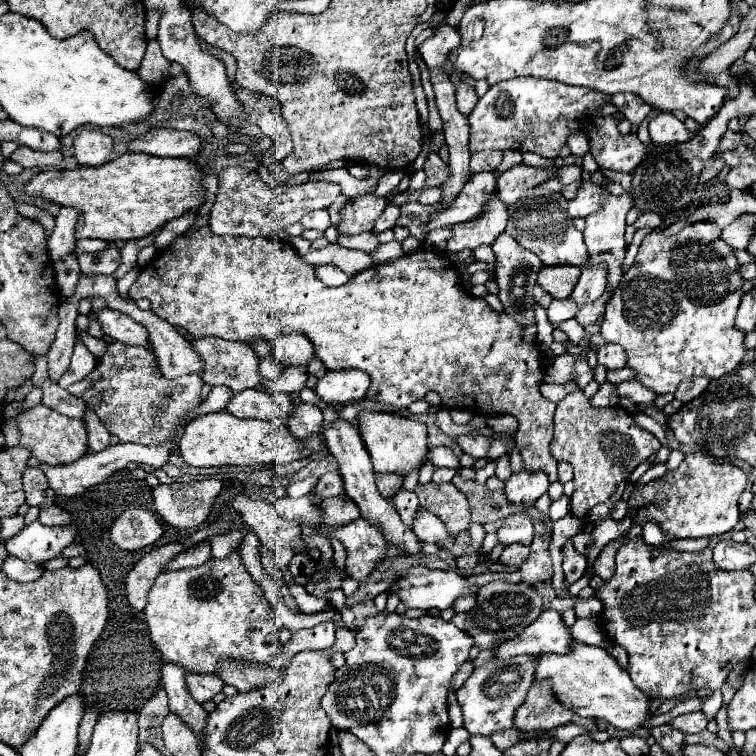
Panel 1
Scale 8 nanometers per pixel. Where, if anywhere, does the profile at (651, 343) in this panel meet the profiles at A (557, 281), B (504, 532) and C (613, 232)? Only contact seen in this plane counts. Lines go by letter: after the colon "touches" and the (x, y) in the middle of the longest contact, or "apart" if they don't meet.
A: apart
B: apart
C: touches (618, 282)

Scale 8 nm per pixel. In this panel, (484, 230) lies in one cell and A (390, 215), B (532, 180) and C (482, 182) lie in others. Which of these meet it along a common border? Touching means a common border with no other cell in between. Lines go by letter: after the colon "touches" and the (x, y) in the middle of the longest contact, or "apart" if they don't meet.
A: apart
B: touches (501, 200)
C: touches (476, 218)

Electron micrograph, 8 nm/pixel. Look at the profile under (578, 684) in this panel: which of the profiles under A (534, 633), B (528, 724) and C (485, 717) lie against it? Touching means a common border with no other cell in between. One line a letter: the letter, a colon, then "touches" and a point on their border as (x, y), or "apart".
A: touches (557, 653)
B: touches (554, 695)
C: touches (534, 669)

